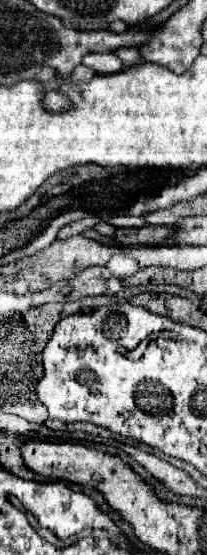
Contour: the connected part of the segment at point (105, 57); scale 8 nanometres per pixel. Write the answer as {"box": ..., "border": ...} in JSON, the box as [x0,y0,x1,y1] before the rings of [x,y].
{"box":[83,53,123,75],"border":[[[87,53],[83,57],[83,65],[93,67],[99,75],[107,75],[107,73],[117,73],[123,69],[123,63],[119,57],[115,57],[113,53]]]}

